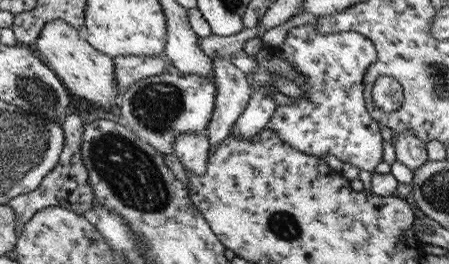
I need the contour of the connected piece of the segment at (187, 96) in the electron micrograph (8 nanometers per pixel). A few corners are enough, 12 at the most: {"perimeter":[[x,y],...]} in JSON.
{"perimeter":[[166,71],[128,86],[116,112],[173,155],[206,133],[215,80]]}

